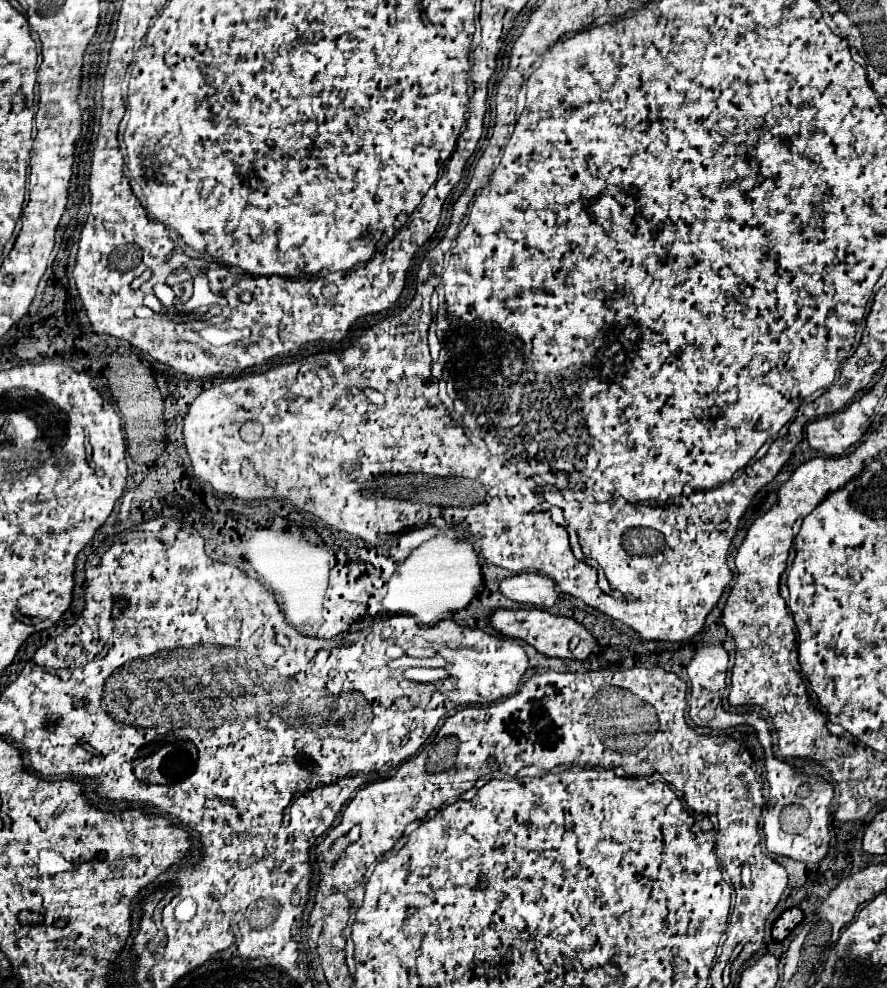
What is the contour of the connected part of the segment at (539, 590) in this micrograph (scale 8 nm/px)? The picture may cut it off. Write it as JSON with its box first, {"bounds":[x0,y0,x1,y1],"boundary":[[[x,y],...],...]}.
{"bounds":[499,573,559,609],"boundary":[[[521,573],[501,579],[499,591],[523,605],[533,605],[537,609],[551,609],[559,599],[559,591],[549,577],[541,577],[537,573]]]}

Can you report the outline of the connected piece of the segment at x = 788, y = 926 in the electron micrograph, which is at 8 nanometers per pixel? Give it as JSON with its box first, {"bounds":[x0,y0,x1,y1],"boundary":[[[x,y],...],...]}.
{"bounds":[771,907,803,941],"boundary":[[[797,907],[787,909],[787,911],[785,911],[781,917],[777,917],[775,923],[773,923],[773,929],[771,929],[773,939],[775,939],[775,941],[783,941],[783,939],[791,933],[791,929],[793,929],[797,923],[801,923],[801,919],[803,919],[803,911],[801,911],[801,909],[797,909]]]}

